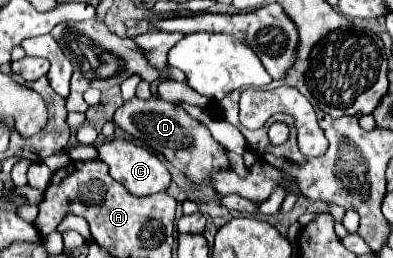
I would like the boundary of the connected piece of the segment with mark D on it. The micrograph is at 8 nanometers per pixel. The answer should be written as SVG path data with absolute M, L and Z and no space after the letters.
M134 97L126 101L120 109L116 109L114 123L120 129L124 129L130 137L144 143L148 149L164 155L174 167L184 171L194 183L210 185L208 181L210 173L220 167L228 167L228 157L224 153L224 147L214 141L208 127L192 119L182 107L170 101L160 101L160 97L150 97L150 99Z

